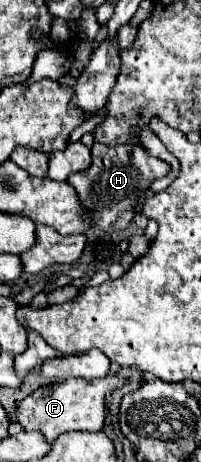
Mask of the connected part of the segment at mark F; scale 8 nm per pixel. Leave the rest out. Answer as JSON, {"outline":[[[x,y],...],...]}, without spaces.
{"outline":[[[118,375],[104,379],[68,379],[36,389],[16,409],[16,421],[24,431],[40,431],[48,443],[66,431],[100,431],[104,425],[104,399],[106,393],[122,387],[126,381]]]}

